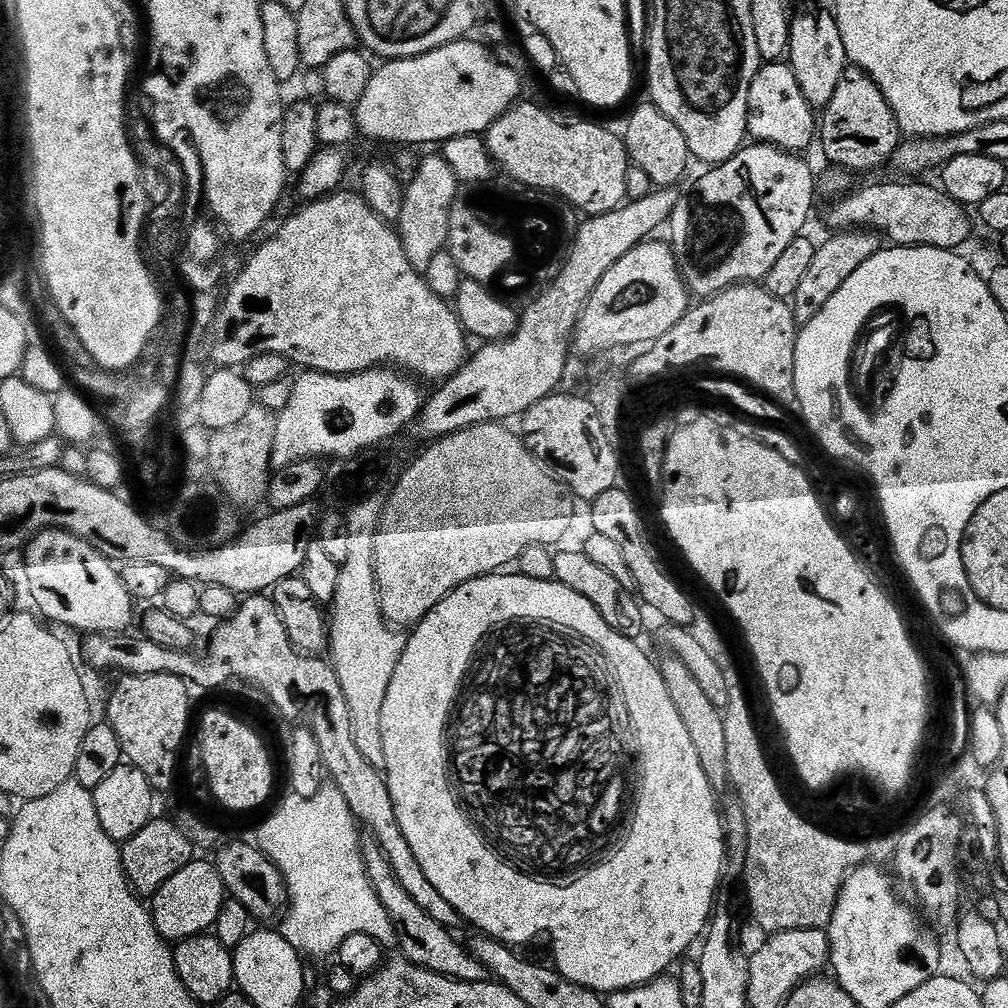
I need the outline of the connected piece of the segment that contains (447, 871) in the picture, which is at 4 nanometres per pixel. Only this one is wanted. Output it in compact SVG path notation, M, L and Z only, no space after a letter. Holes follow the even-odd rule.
M517 574L512 580L488 580L484 576L479 576L458 586L458 590L454 590L446 598L442 598L442 602L438 602L438 606L434 606L434 610L430 610L430 614L426 614L426 618L422 618L420 623L411 629L410 635L404 641L402 658L398 658L398 670L394 670L394 678L390 678L390 690L386 690L386 702L382 702L382 750L386 754L386 766L382 771L388 782L390 798L394 798L394 814L398 814L398 826L402 826L402 834L406 834L406 842L410 842L410 850L414 850L414 858L418 858L418 863L422 865L426 878L430 878L434 890L438 890L438 894L442 894L442 898L446 898L446 902L450 902L450 906L454 906L454 910L458 910L461 921L468 923L469 920L476 930L483 935L491 936L493 940L501 940L509 946L532 944L535 940L549 940L552 943L552 956L556 959L554 961L556 971L561 972L564 979L569 980L572 984L589 988L597 994L637 988L639 984L648 984L656 977L665 975L671 969L668 967L696 939L697 943L705 935L714 916L712 903L716 900L716 891L720 888L720 880L725 879L725 817L722 815L721 805L716 805L717 789L713 788L706 778L706 770L702 770L702 762L698 760L694 742L690 742L690 734L686 731L686 726L678 715L678 709L674 707L674 702L670 702L670 690L666 690L666 682L662 682L662 674L657 661L655 659L652 661L639 648L640 646L637 641L626 638L620 632L606 626L606 618L602 618L602 614L598 614L598 610L594 610L594 602L582 598L582 594L570 590L570 586L562 586L556 579L535 580ZM640 760L645 760L646 774L642 774L638 778L630 778L628 792L618 794L618 812L616 814L624 816L624 826L616 826L616 856L614 856L612 854L614 840L610 836L610 828L602 824L604 814L596 816L594 812L600 804L604 804L608 788L612 784L628 784L628 764L640 764Z

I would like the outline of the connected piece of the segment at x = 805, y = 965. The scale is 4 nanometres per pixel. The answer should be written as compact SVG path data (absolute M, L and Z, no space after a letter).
M807 928L806 930L790 930L789 932L777 932L767 937L768 944L764 944L756 953L751 953L748 962L748 978L753 993L764 992L764 1000L768 1004L777 1001L783 1002L792 995L793 990L813 974L820 974L830 960L828 947L828 933L822 928Z

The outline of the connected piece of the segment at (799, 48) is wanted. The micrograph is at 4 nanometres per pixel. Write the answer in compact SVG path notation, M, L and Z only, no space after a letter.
M831 11L804 12L801 16L793 15L791 21L787 63L792 65L794 78L798 78L802 94L806 94L806 102L810 102L814 110L822 110L830 98L834 98L834 90L838 90L838 82L842 82L844 69L850 64L838 22Z

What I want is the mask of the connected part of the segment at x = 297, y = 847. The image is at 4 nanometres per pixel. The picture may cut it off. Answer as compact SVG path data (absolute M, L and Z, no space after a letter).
M325 790L314 794L309 800L291 799L281 802L280 809L257 830L254 837L255 843L272 859L274 866L278 866L288 887L289 906L278 928L280 935L305 957L335 957L346 938L353 937L354 934L369 935L385 949L395 949L397 942L394 922L386 906L382 906L366 874L361 829L346 798L342 798L339 790Z

